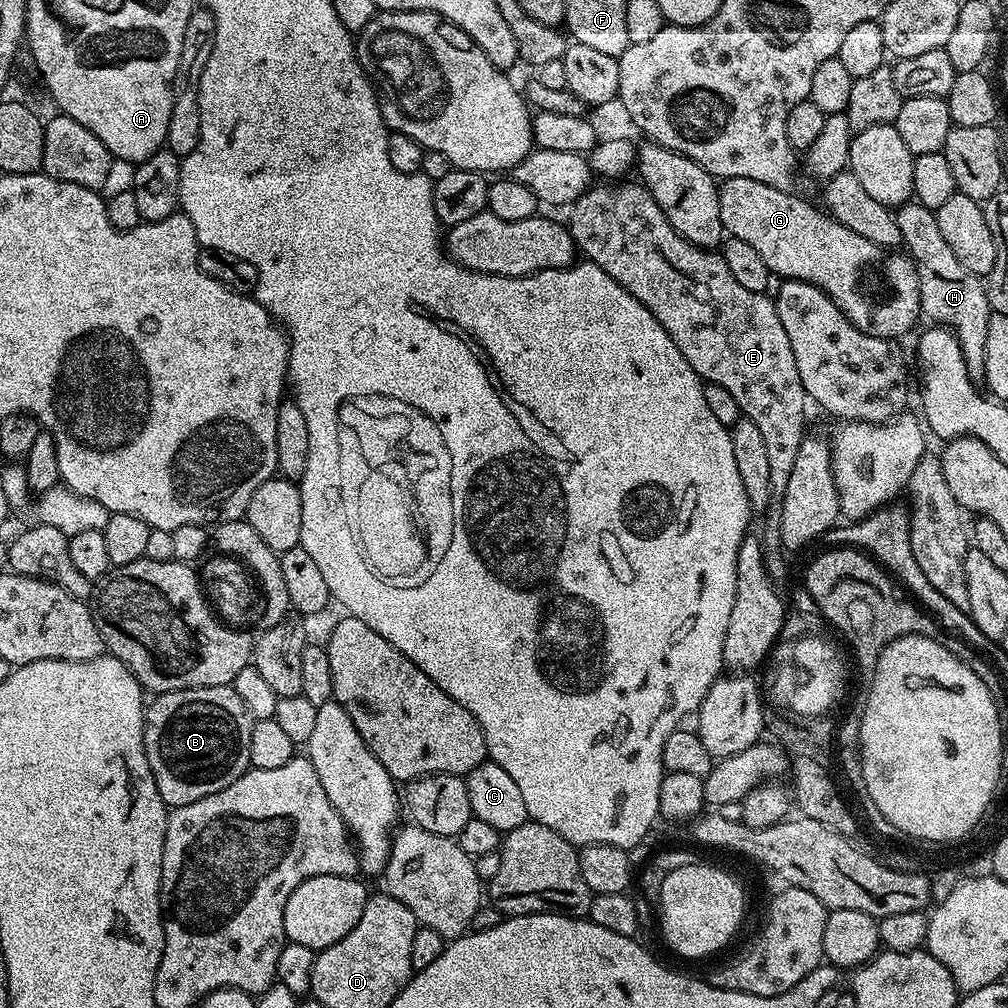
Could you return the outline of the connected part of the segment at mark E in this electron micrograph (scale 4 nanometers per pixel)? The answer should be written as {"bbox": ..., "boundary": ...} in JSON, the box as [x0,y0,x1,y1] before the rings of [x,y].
{"bbox":[566,182,810,498],"boundary":[[[600,182],[600,185],[597,183],[595,186],[589,187],[587,192],[583,192],[577,200],[572,201],[567,209],[567,212],[569,211],[568,220],[566,219],[566,227],[568,233],[572,235],[572,241],[576,243],[577,249],[583,255],[584,252],[588,255],[585,257],[591,263],[597,264],[602,270],[606,270],[606,274],[610,274],[610,278],[614,278],[614,282],[618,282],[618,286],[622,286],[630,294],[634,294],[634,298],[638,298],[638,302],[642,302],[642,306],[646,306],[646,310],[650,310],[650,314],[654,314],[654,318],[658,318],[662,330],[666,330],[666,334],[670,334],[670,338],[676,343],[678,350],[682,350],[682,358],[686,358],[686,362],[690,362],[690,366],[700,375],[701,380],[709,384],[723,386],[734,397],[734,402],[738,402],[741,413],[747,420],[754,422],[754,426],[758,426],[758,430],[762,430],[767,459],[770,461],[772,494],[776,498],[783,497],[786,482],[790,482],[790,473],[794,471],[794,462],[798,458],[798,446],[802,446],[806,435],[804,411],[810,408],[810,401],[804,393],[802,378],[798,378],[798,366],[794,366],[794,350],[790,350],[790,338],[786,338],[786,329],[783,328],[782,321],[778,318],[775,299],[771,295],[746,290],[746,286],[741,286],[734,278],[734,274],[730,274],[730,266],[726,266],[723,255],[719,251],[699,248],[690,242],[686,242],[686,238],[682,238],[682,234],[678,234],[678,230],[674,230],[674,226],[670,226],[666,214],[662,214],[658,202],[654,202],[654,198],[648,193],[648,189],[644,187],[643,183],[620,183],[624,182]]]}

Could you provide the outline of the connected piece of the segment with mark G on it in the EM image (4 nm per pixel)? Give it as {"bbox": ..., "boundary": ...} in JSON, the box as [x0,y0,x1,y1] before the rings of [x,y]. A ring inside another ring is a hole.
{"bbox":[719,176,922,342],"boundary":[[[729,176],[719,185],[720,190],[720,217],[724,223],[728,236],[734,238],[742,238],[742,242],[749,244],[757,254],[762,257],[762,262],[766,262],[769,273],[773,277],[780,276],[784,280],[805,280],[814,286],[818,286],[829,296],[831,300],[839,306],[842,314],[846,314],[846,318],[850,318],[850,322],[854,322],[854,326],[858,330],[862,330],[871,336],[877,336],[883,340],[893,342],[899,341],[901,337],[906,336],[908,332],[913,331],[917,327],[916,319],[921,319],[922,313],[920,310],[920,283],[918,282],[918,270],[911,256],[907,254],[890,254],[889,249],[878,246],[874,242],[870,242],[866,238],[862,238],[862,234],[854,234],[854,230],[850,230],[846,226],[842,226],[837,222],[832,215],[827,211],[815,208],[812,204],[807,204],[802,197],[796,196],[792,192],[783,192],[769,184],[758,182],[754,178],[738,178],[737,176]]]}

